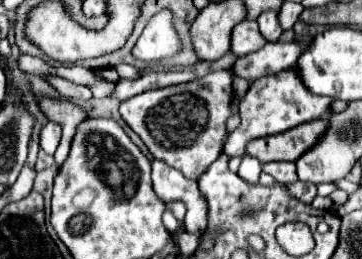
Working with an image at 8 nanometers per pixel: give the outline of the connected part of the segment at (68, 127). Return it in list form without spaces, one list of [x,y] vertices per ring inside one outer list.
[[[39,98],[39,100],[41,100],[41,108],[49,116],[49,120],[61,122],[62,137],[54,154],[55,163],[59,168],[68,156],[77,124],[85,118],[85,112],[79,106],[73,106],[67,102],[51,102],[47,98]]]

